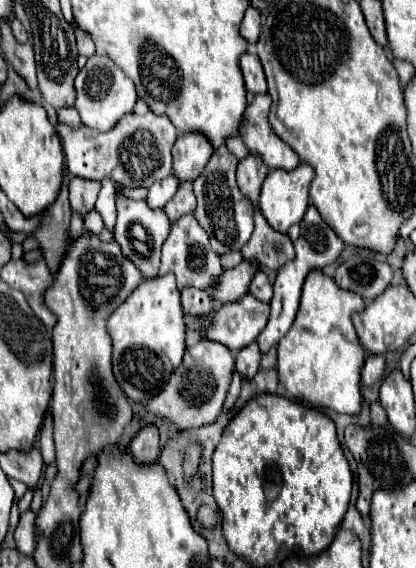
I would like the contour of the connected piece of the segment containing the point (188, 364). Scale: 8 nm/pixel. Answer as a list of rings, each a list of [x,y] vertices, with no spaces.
[[[200,341],[194,347],[190,347],[190,353],[184,355],[180,369],[176,369],[166,389],[162,389],[158,397],[148,401],[146,409],[168,419],[178,429],[194,429],[214,423],[222,411],[232,371],[234,371],[234,355],[230,353],[230,349],[214,341]]]

